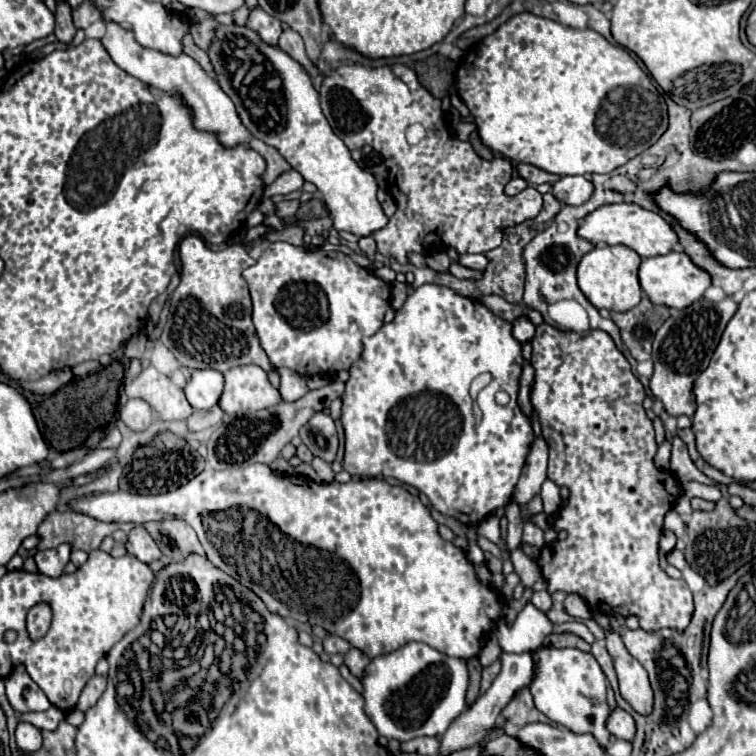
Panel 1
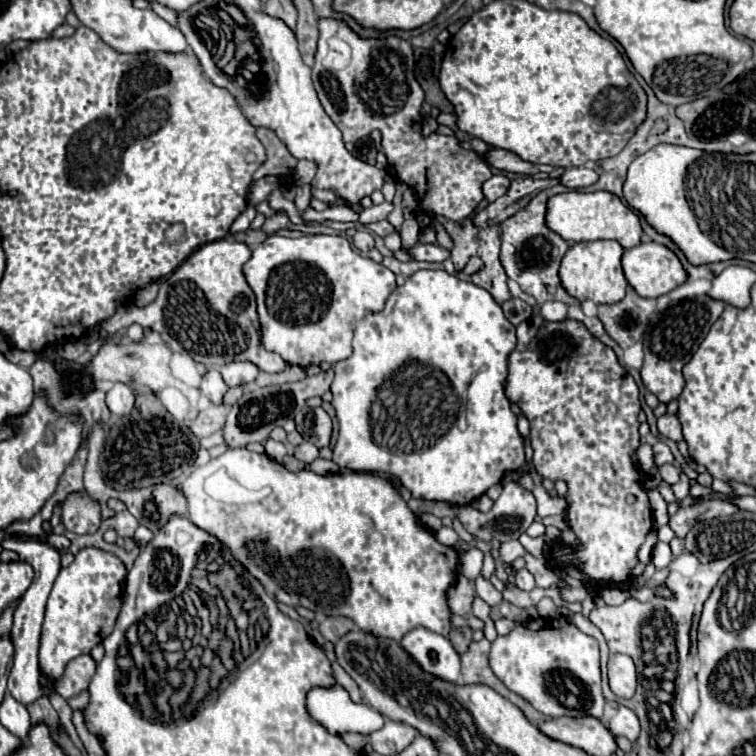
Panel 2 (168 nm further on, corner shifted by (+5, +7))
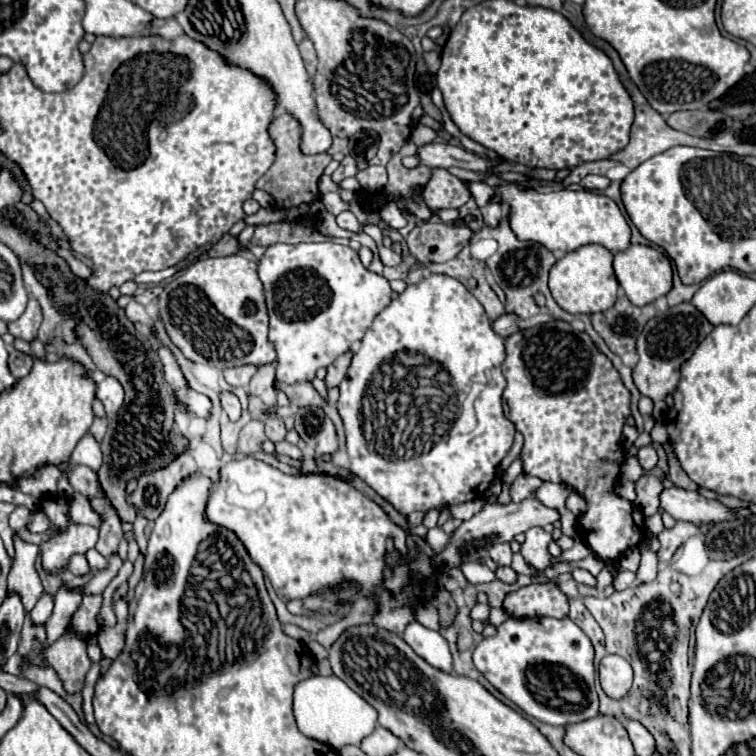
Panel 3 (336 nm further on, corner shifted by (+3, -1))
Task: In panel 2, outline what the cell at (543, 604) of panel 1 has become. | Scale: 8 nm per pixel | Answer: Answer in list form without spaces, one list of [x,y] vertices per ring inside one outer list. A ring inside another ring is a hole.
[[[520,569],[516,573],[516,587],[518,589],[524,589],[524,591],[532,591],[536,587],[534,583],[534,577],[528,573],[528,569]]]

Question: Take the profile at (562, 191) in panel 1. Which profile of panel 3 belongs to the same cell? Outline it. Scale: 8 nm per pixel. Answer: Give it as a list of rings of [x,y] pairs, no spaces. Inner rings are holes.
[[[586,175],[580,185],[584,189],[590,189],[590,191],[604,191],[608,185],[610,185],[610,179],[606,179],[604,175]]]

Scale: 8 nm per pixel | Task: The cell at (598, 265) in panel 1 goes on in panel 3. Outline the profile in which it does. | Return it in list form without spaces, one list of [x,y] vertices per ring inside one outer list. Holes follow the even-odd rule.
[[[582,245],[576,251],[566,253],[558,259],[548,277],[548,287],[554,301],[572,315],[592,315],[598,311],[606,311],[614,305],[618,293],[618,281],[612,271],[612,253],[600,245]]]

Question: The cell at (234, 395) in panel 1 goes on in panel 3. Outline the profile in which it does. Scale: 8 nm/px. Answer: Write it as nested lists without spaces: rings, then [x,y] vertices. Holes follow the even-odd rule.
[[[242,365],[242,367],[232,367],[224,371],[224,379],[234,385],[234,387],[246,387],[250,383],[250,379],[254,377],[256,367],[254,365]]]

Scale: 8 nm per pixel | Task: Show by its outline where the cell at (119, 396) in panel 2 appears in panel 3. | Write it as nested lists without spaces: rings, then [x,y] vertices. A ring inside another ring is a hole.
[[[104,377],[98,383],[96,397],[104,403],[106,415],[114,415],[122,407],[122,403],[124,403],[124,389],[120,387],[120,383],[114,377]]]

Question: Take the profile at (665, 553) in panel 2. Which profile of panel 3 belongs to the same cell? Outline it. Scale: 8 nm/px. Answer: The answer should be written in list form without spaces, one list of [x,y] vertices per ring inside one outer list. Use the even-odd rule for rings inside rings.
[[[640,545],[640,553],[642,553],[642,559],[640,559],[640,567],[636,571],[636,579],[640,583],[650,583],[652,579],[656,579],[656,571],[658,571],[658,559],[656,559],[656,553],[646,549],[644,545]]]

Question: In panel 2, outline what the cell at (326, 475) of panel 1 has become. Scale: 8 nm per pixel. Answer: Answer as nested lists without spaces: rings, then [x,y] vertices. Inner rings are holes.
[[[302,443],[302,445],[298,445],[298,447],[296,447],[294,455],[296,455],[296,459],[304,461],[306,465],[310,465],[310,463],[318,457],[318,449],[316,449],[312,443]]]

